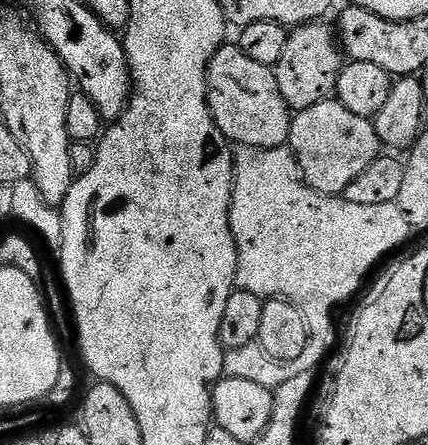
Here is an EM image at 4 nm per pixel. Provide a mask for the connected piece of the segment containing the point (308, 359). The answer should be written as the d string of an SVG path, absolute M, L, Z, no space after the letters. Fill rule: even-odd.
M237 146L234 151L234 194L230 204L230 230L238 252L235 286L244 291L252 291L252 295L263 299L291 301L304 315L310 338L304 351L300 351L294 361L275 359L270 352L264 351L258 340L248 343L248 347L225 350L225 376L236 379L293 379L303 371L317 370L326 352L334 345L334 308L341 301L348 300L361 287L362 280L381 257L388 256L393 249L405 243L402 229L404 218L394 205L360 207L360 203L346 203L341 196L323 195L310 188L304 183L298 160L289 148Z

